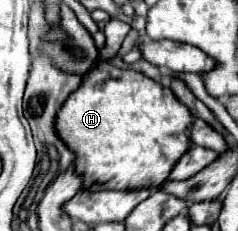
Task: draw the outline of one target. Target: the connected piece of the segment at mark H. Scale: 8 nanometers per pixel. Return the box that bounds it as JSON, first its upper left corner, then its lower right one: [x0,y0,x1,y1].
[55,61,193,189]

